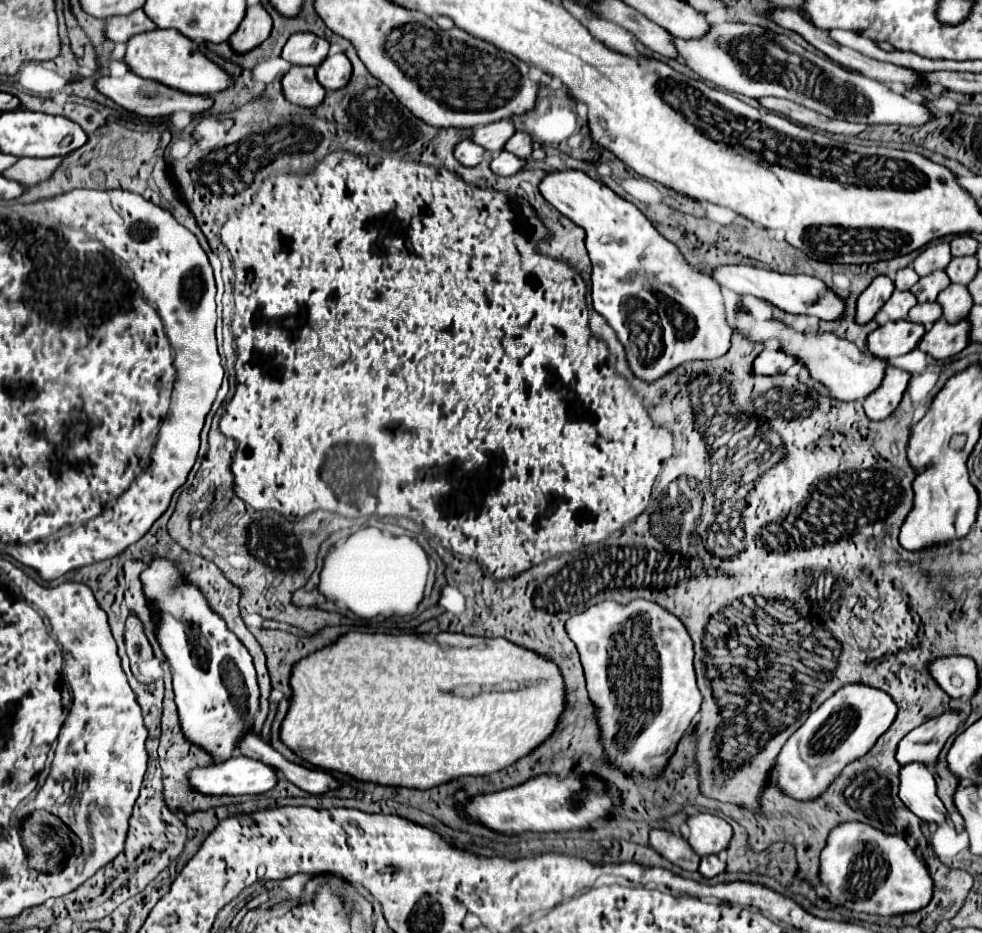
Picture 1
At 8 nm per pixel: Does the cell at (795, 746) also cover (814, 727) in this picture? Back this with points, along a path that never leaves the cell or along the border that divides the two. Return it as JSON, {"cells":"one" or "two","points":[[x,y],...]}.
{"cells":"one","points":[[793,742]]}

